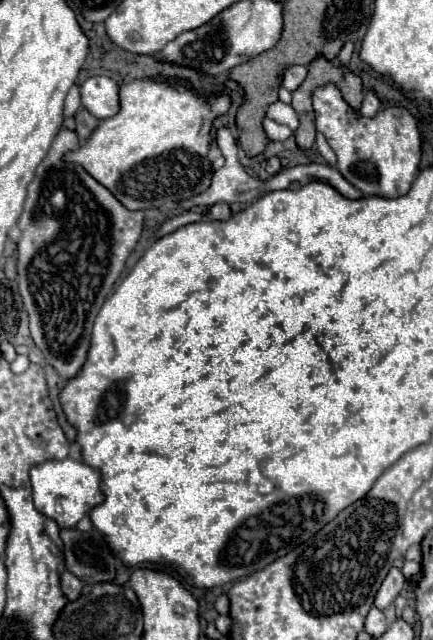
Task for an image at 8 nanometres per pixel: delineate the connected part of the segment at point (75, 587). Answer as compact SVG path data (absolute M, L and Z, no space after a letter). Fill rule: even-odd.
M69 572L61 574L61 590L69 600L77 600L81 594L81 588L83 588L83 582L77 576L73 576Z

